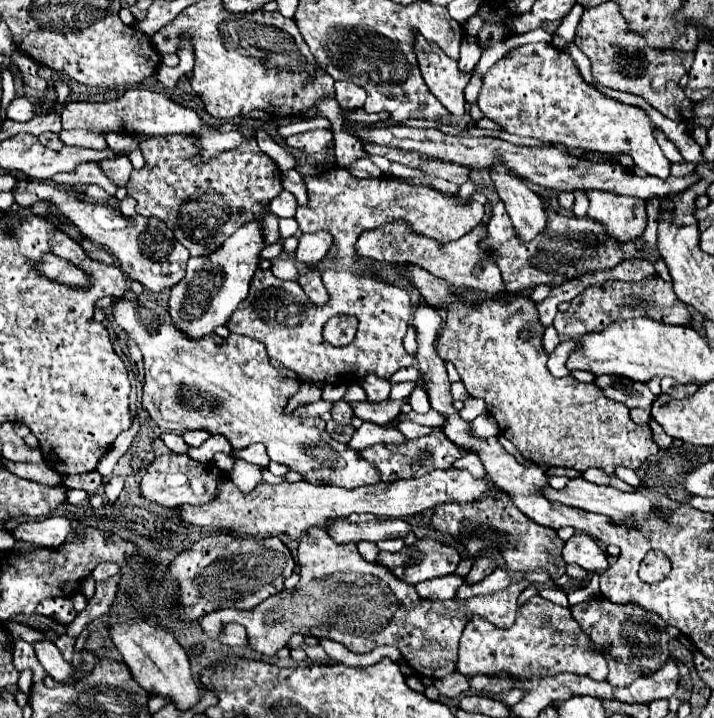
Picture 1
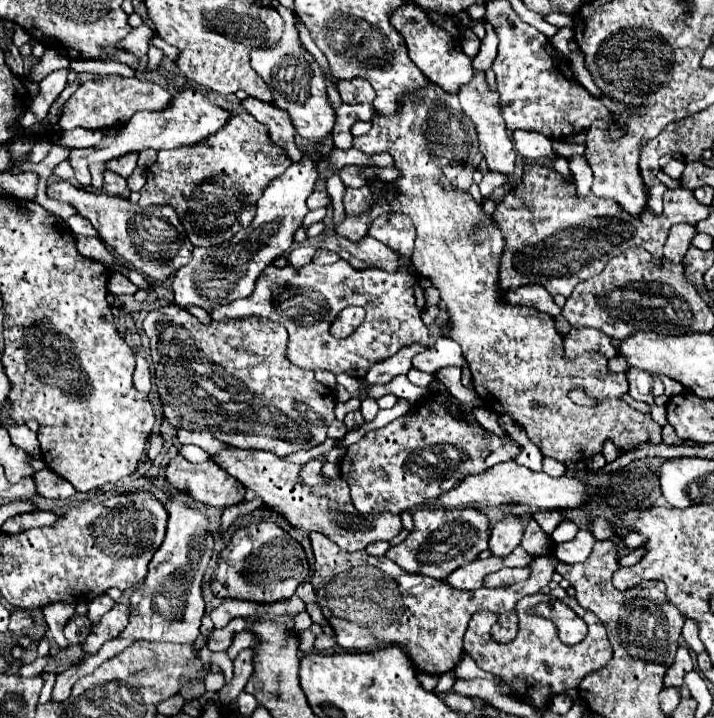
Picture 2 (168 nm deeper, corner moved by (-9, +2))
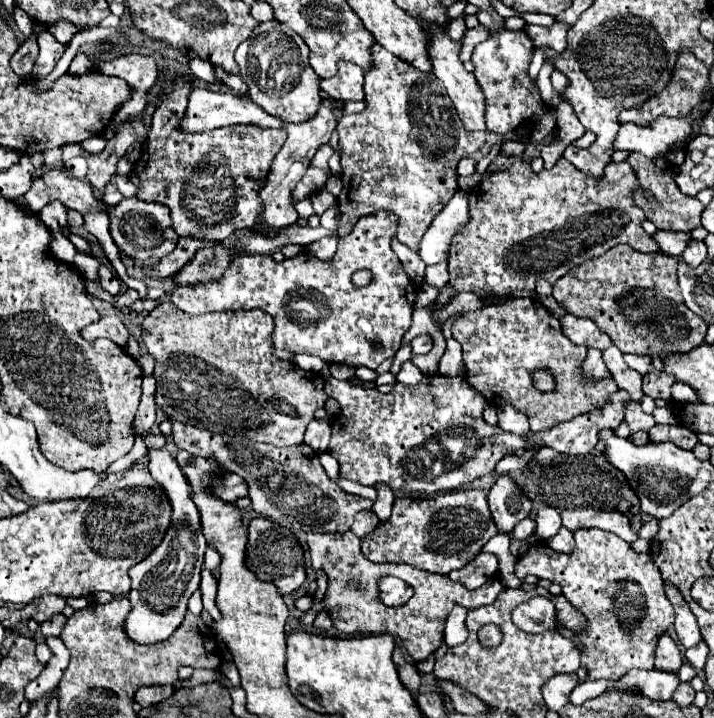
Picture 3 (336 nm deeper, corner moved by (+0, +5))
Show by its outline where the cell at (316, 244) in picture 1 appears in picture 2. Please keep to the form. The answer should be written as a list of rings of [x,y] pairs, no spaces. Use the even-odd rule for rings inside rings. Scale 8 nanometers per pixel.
[[[429,84],[429,88],[425,88],[425,92],[421,92],[421,96],[413,96],[413,100],[409,100],[409,104],[405,104],[405,108],[401,108],[401,112],[397,112],[397,116],[377,116],[377,114],[375,114],[375,118],[371,120],[371,124],[373,124],[371,132],[367,132],[367,134],[361,136],[361,138],[353,138],[353,148],[363,150],[363,152],[367,152],[367,154],[373,154],[373,152],[389,152],[389,154],[397,160],[397,170],[401,170],[401,178],[395,182],[395,184],[397,184],[395,186],[401,190],[401,198],[387,202],[383,196],[381,196],[381,190],[377,190],[377,198],[373,196],[373,200],[377,203],[377,210],[369,212],[369,216],[361,216],[361,220],[343,220],[343,222],[335,228],[335,232],[337,232],[337,236],[343,236],[343,238],[347,238],[347,240],[351,240],[351,242],[359,242],[361,238],[365,238],[365,236],[369,234],[371,222],[373,222],[377,216],[383,214],[382,209],[384,213],[403,212],[403,214],[411,216],[411,220],[413,220],[413,224],[415,224],[415,228],[417,228],[417,240],[415,240],[415,250],[413,250],[411,260],[413,260],[413,264],[417,264],[417,270],[419,270],[425,278],[429,278],[429,280],[433,282],[433,286],[435,286],[435,288],[439,290],[439,294],[441,294],[441,300],[447,304],[449,338],[455,340],[455,342],[459,342],[459,346],[463,348],[463,356],[465,356],[465,360],[467,360],[467,364],[469,364],[469,368],[471,368],[471,374],[473,374],[473,390],[475,390],[477,396],[483,400],[485,408],[497,412],[499,416],[505,416],[505,414],[511,416],[519,426],[525,428],[529,440],[531,440],[533,444],[537,444],[545,456],[555,458],[555,460],[559,460],[559,462],[567,462],[567,460],[583,462],[583,460],[589,460],[589,458],[597,456],[597,454],[603,454],[603,446],[605,446],[607,440],[611,440],[611,442],[615,444],[615,448],[617,448],[619,452],[623,452],[623,454],[637,450],[637,448],[639,448],[641,444],[645,444],[645,442],[649,442],[649,444],[661,444],[661,442],[663,442],[663,440],[661,440],[661,426],[659,426],[657,422],[653,422],[653,418],[651,418],[649,414],[641,414],[641,412],[633,410],[633,408],[621,398],[623,394],[627,394],[625,374],[613,374],[613,372],[609,372],[609,370],[607,370],[607,358],[603,358],[603,356],[599,356],[599,354],[585,354],[585,356],[579,356],[579,358],[575,358],[575,360],[565,360],[565,358],[563,358],[563,338],[561,338],[561,334],[557,334],[557,330],[555,330],[555,326],[553,326],[553,322],[555,322],[553,316],[549,316],[549,314],[545,314],[545,312],[541,312],[541,310],[537,310],[537,308],[531,308],[531,306],[511,306],[511,304],[507,304],[507,302],[503,300],[505,292],[503,292],[501,286],[499,286],[499,262],[501,262],[501,254],[503,254],[503,248],[505,248],[505,238],[503,238],[501,228],[499,228],[497,222],[493,220],[493,216],[491,216],[491,214],[485,214],[485,212],[483,212],[483,206],[469,196],[469,186],[473,184],[473,172],[475,172],[477,164],[483,160],[483,156],[481,156],[481,152],[479,152],[479,138],[477,138],[475,124],[465,116],[465,112],[461,112],[461,106],[459,106],[457,96],[449,96],[447,92],[441,92],[441,88],[437,88],[435,84]],[[573,388],[585,390],[587,396],[597,398],[597,404],[595,404],[595,406],[577,406],[577,404],[573,404],[571,398],[569,398],[569,392],[571,392]]]

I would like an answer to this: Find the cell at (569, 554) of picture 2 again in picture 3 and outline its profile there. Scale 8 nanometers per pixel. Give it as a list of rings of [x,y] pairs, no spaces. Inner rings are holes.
[[[560,527],[560,531],[558,531],[554,537],[550,537],[546,543],[548,543],[548,547],[550,547],[552,551],[570,553],[570,551],[572,551],[572,531]]]

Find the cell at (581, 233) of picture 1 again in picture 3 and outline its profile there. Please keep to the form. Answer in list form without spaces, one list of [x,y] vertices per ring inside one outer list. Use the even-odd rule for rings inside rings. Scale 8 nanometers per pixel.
[[[564,157],[552,169],[542,169],[538,175],[530,169],[530,163],[518,159],[510,169],[482,177],[468,195],[470,221],[452,237],[448,253],[452,289],[456,293],[476,293],[480,297],[504,297],[514,289],[534,291],[538,279],[554,283],[568,273],[568,269],[592,257],[600,257],[620,243],[632,245],[632,249],[644,253],[644,249],[648,249],[648,233],[642,229],[646,217],[644,211],[632,203],[632,189],[636,189],[636,177],[626,161],[610,163],[604,167],[602,177],[592,177],[576,169]]]

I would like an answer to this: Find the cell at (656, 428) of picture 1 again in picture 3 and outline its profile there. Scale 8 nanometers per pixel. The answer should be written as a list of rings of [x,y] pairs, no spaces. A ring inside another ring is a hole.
[[[654,425],[648,435],[650,435],[650,441],[654,443],[662,443],[662,441],[670,441],[668,437],[668,431],[670,431],[670,425]]]

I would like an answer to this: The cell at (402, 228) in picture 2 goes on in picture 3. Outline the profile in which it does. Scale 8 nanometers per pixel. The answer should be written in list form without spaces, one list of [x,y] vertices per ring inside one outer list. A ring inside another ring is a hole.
[[[378,211],[362,217],[352,233],[338,241],[338,251],[330,261],[320,261],[308,253],[284,259],[282,263],[276,263],[268,255],[240,255],[220,279],[204,285],[178,287],[170,299],[178,309],[192,315],[230,311],[234,307],[264,309],[274,318],[272,343],[276,349],[294,355],[318,355],[330,365],[364,365],[376,369],[398,351],[404,333],[410,327],[416,301],[416,287],[390,247],[390,237],[394,235],[396,215]],[[358,269],[368,269],[376,275],[370,287],[356,289],[352,285],[350,275]],[[376,339],[382,343],[380,349],[372,345]]]

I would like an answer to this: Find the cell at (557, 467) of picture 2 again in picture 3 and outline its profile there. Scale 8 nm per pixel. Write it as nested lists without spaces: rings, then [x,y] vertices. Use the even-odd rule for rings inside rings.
[[[502,405],[498,407],[498,425],[504,429],[504,431],[512,431],[512,433],[526,433],[530,427],[528,427],[528,417],[524,417],[520,411],[516,409],[510,409],[508,405]]]

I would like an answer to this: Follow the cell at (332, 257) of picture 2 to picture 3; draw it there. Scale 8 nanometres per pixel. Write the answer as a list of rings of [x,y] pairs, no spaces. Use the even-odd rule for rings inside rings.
[[[324,237],[324,239],[314,241],[312,245],[306,245],[304,249],[308,253],[312,253],[314,257],[326,261],[326,259],[332,259],[332,255],[336,253],[336,245],[338,245],[338,239],[336,237]]]

